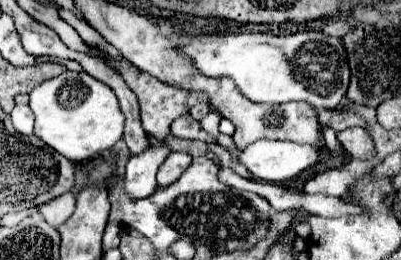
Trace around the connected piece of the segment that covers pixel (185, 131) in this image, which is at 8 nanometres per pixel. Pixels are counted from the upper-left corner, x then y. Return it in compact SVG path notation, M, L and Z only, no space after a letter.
M183 115L179 119L173 121L171 125L171 133L179 139L201 139L201 141L207 141L207 143L217 143L209 133L201 133L201 127L199 127L199 121L191 119L189 115Z

